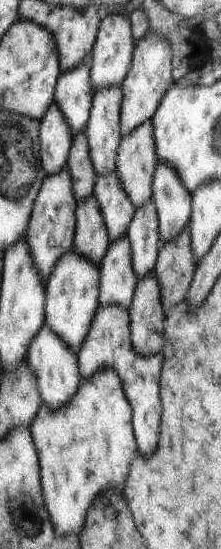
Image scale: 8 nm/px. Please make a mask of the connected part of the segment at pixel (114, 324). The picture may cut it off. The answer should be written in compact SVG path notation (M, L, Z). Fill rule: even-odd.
M117 305L99 306L85 342L77 352L83 379L96 376L105 369L115 369L123 383L125 394L132 405L132 429L137 430L137 448L149 456L159 442L159 420L161 420L161 400L159 400L159 376L163 354L144 357L132 345L131 315L126 308Z

